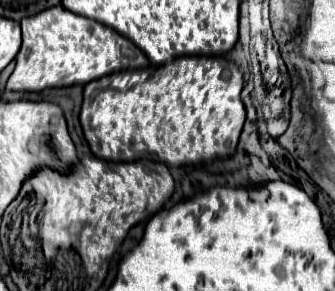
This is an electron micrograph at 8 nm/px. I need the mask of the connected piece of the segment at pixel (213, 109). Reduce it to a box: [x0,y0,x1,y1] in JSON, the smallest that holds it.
[80,56,246,166]

